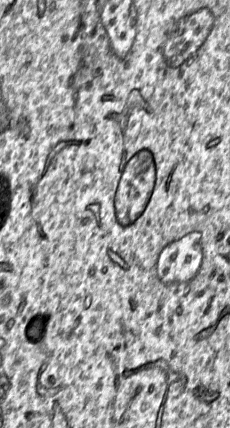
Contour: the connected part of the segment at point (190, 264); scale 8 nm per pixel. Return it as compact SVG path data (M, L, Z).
M188 234L168 244L160 255L162 281L184 282L190 280L198 272L202 261L198 234Z

